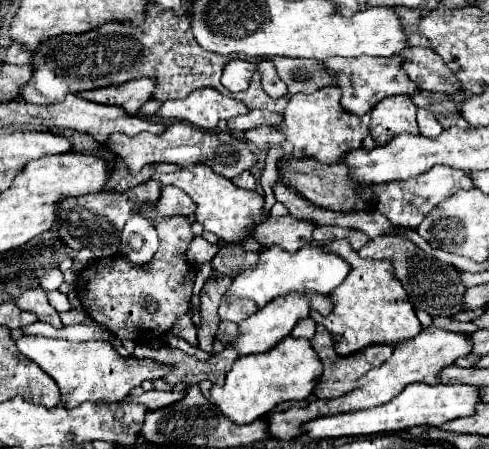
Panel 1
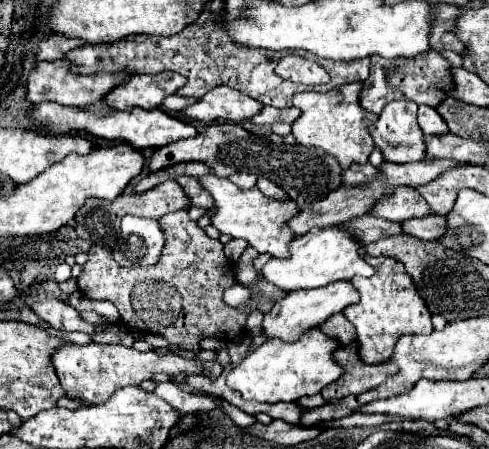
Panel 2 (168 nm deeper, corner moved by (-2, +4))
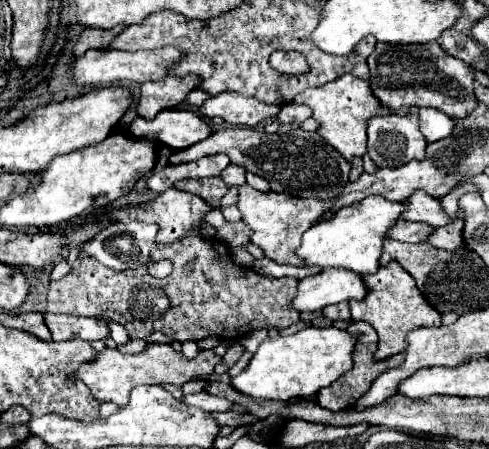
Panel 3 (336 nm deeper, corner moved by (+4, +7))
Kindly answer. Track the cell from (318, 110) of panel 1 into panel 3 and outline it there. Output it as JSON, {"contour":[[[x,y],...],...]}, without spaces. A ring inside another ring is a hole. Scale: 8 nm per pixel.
{"contour":[[[345,74],[321,88],[307,88],[305,92],[297,94],[293,98],[295,104],[307,104],[313,110],[313,118],[319,122],[317,134],[345,160],[353,160],[355,156],[363,156],[367,150],[367,120],[379,114],[387,114],[387,110],[377,102],[377,98],[371,94],[369,82],[361,80],[353,74]]]}

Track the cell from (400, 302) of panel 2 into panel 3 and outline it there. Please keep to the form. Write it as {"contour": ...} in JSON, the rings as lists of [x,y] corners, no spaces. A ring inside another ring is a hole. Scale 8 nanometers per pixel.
{"contour":[[[389,262],[387,266],[381,266],[373,276],[363,276],[363,282],[369,288],[367,296],[361,302],[355,302],[355,300],[349,302],[349,308],[351,308],[353,320],[367,322],[377,330],[379,348],[375,352],[375,360],[387,360],[393,354],[405,352],[405,346],[407,346],[405,336],[413,328],[441,324],[441,316],[433,312],[433,308],[425,302],[419,288],[415,286],[415,280],[397,262]]]}

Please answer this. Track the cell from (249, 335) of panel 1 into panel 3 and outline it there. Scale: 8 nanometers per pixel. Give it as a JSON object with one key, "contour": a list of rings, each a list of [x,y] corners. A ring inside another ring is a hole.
{"contour":[[[327,268],[315,276],[303,278],[297,284],[291,308],[301,312],[317,312],[329,304],[347,300],[363,300],[367,288],[359,274],[345,268]]]}

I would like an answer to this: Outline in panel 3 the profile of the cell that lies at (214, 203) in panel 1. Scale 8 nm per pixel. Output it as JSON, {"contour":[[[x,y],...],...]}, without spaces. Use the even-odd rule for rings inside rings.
{"contour":[[[249,184],[237,186],[237,208],[241,212],[241,222],[251,230],[251,242],[257,244],[263,254],[279,264],[293,264],[303,266],[303,262],[295,256],[295,250],[301,244],[301,236],[307,228],[313,226],[331,206],[333,200],[317,200],[317,198],[293,198],[277,192],[259,192],[253,190]]]}

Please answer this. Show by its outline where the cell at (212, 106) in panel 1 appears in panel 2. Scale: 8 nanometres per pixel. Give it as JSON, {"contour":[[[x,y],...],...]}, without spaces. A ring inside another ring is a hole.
{"contour":[[[217,87],[215,91],[209,91],[203,99],[199,99],[195,105],[187,107],[183,113],[193,121],[201,123],[213,123],[215,119],[241,123],[257,115],[261,109],[263,103],[251,99],[249,95],[243,95],[241,91],[231,87]]]}

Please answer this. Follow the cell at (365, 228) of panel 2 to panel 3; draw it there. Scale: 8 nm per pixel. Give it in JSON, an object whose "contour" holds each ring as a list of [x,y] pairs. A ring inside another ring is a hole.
{"contour":[[[397,220],[389,230],[387,236],[397,238],[401,242],[425,242],[427,234],[431,234],[431,226],[421,222],[409,222],[409,220]]]}

